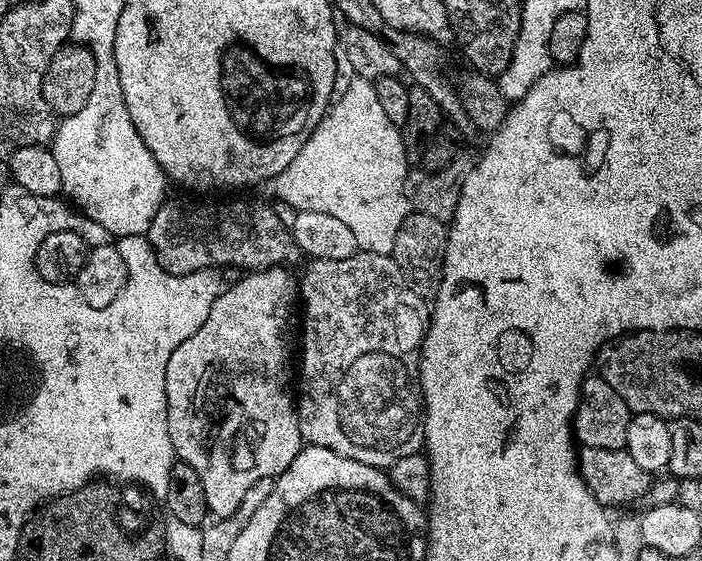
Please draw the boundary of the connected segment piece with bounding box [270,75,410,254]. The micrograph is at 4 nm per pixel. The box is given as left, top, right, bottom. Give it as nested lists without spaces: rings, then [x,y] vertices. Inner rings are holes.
[[[358,75],[333,99],[318,126],[306,138],[302,150],[294,162],[282,170],[270,182],[270,188],[281,204],[288,204],[297,212],[318,210],[318,214],[334,214],[354,230],[356,247],[362,252],[390,254],[394,250],[394,238],[398,238],[398,226],[408,217],[410,205],[404,193],[404,183],[410,171],[410,160],[404,150],[401,129],[382,110],[373,81]]]

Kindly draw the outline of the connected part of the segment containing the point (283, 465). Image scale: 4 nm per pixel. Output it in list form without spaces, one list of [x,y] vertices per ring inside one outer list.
[[[284,266],[261,268],[249,271],[237,284],[232,284],[221,291],[220,297],[210,306],[210,315],[202,326],[186,342],[182,342],[180,352],[184,356],[184,364],[173,362],[166,366],[166,406],[168,407],[168,429],[172,451],[177,461],[186,463],[194,474],[198,474],[198,482],[202,482],[202,494],[206,494],[206,506],[213,517],[229,516],[242,506],[242,497],[258,478],[275,478],[287,470],[290,462],[300,453],[302,441],[300,427],[296,417],[296,406],[293,393],[288,393],[288,323],[292,320],[292,307],[298,304],[298,280],[291,276],[289,269]]]

